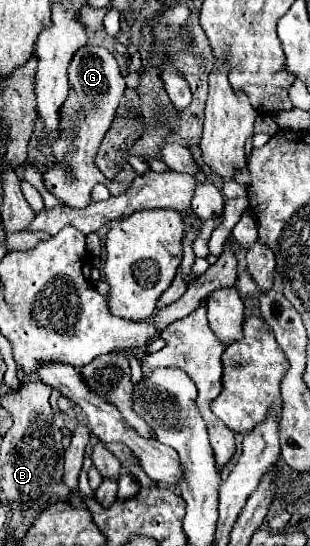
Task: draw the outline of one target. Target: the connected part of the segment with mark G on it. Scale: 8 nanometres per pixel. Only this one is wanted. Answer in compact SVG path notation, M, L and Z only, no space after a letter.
M81 47L69 65L69 97L61 107L59 139L53 143L53 153L57 157L55 167L51 167L43 179L47 191L65 201L69 207L85 207L91 203L91 189L97 183L105 183L105 177L95 167L93 157L105 137L107 129L115 119L115 111L125 91L125 79L117 65L115 55L105 47Z

